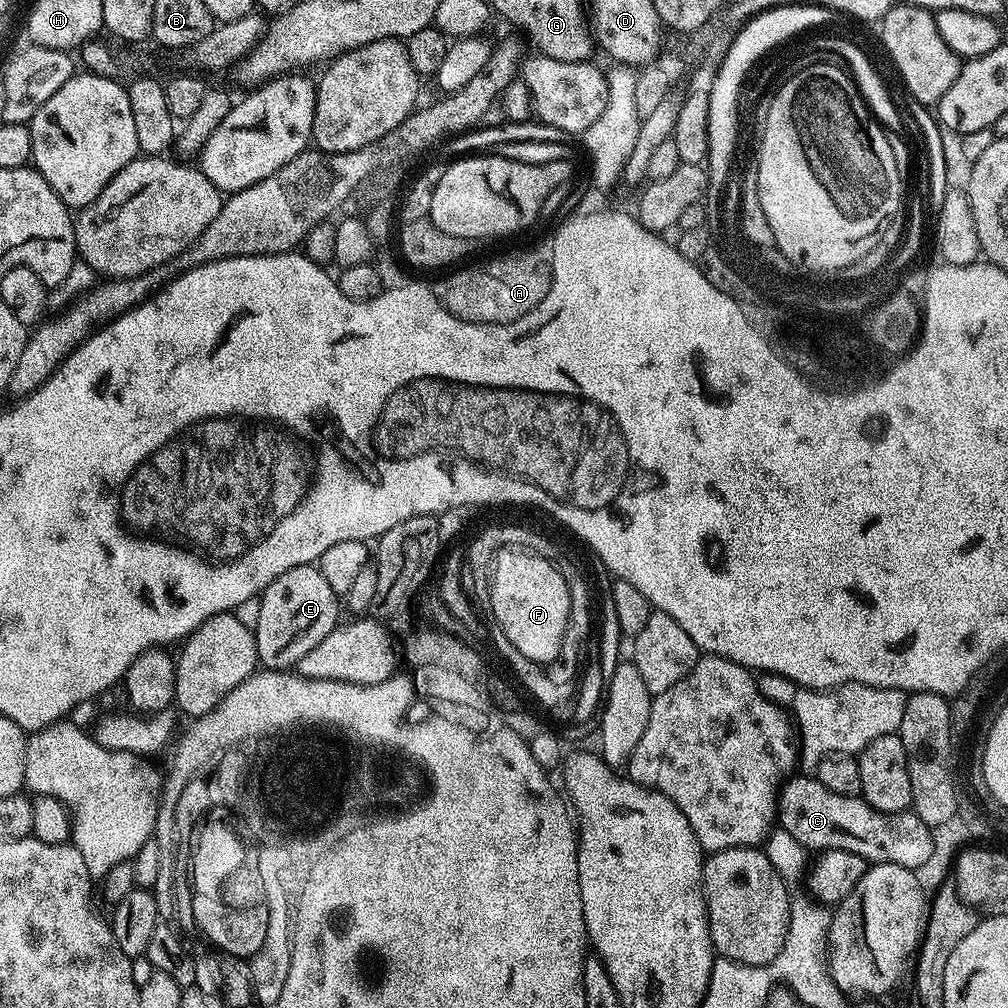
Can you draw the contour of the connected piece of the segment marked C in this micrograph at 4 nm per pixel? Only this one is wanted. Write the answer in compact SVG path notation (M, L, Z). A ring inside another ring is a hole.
M796 774L785 783L778 801L778 824L803 848L850 850L850 854L858 854L872 864L916 869L930 858L934 850L932 829L912 810L879 812L859 795L834 793L812 774Z

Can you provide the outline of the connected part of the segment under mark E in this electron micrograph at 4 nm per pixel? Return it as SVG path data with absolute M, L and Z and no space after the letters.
M316 564L294 566L294 570L278 574L278 578L264 588L259 598L258 626L254 629L256 649L260 655L259 663L268 670L291 669L300 661L302 654L314 650L314 646L318 646L318 642L322 642L322 638L326 638L326 634L330 634L341 619L341 601L334 590L330 590Z

